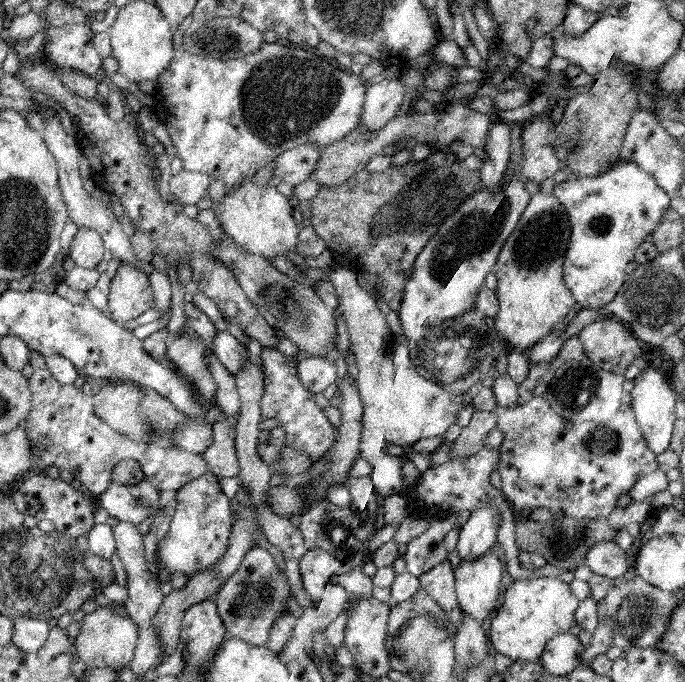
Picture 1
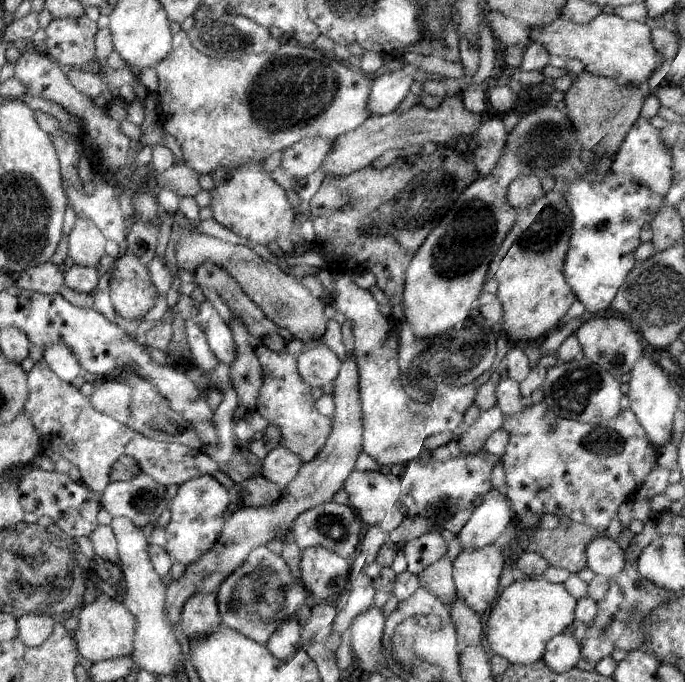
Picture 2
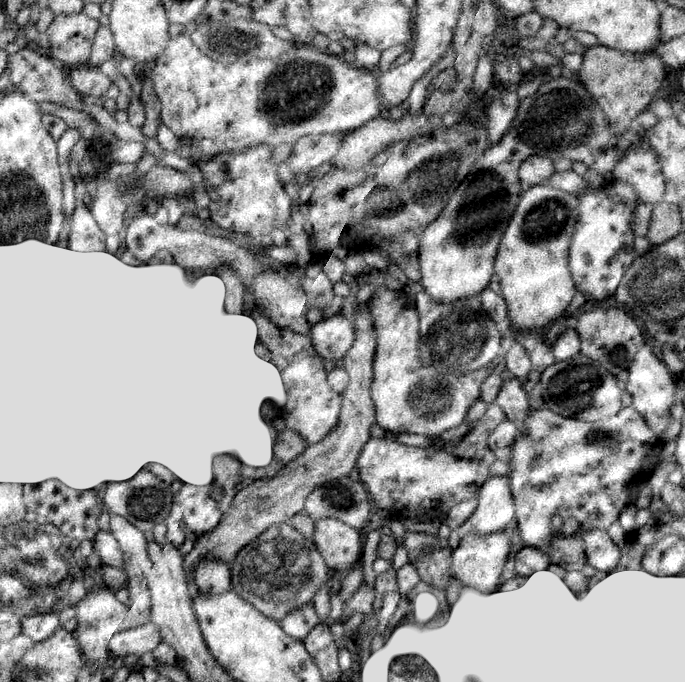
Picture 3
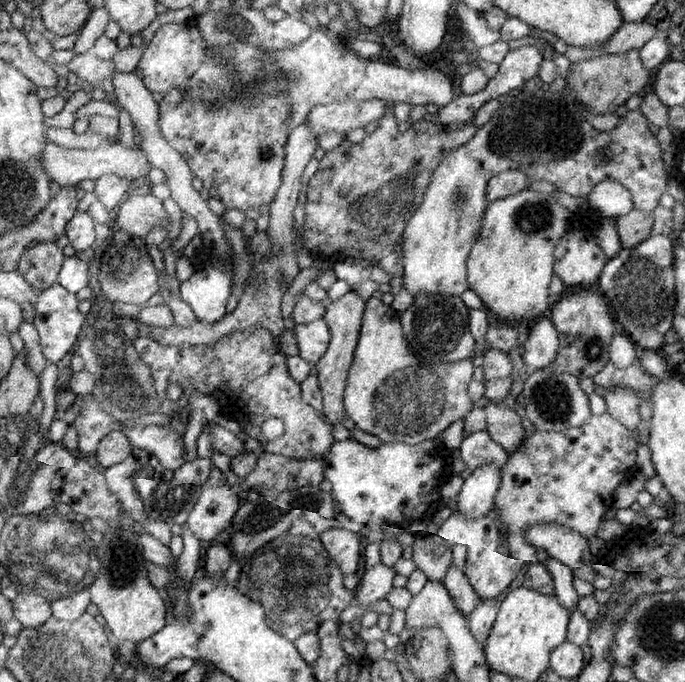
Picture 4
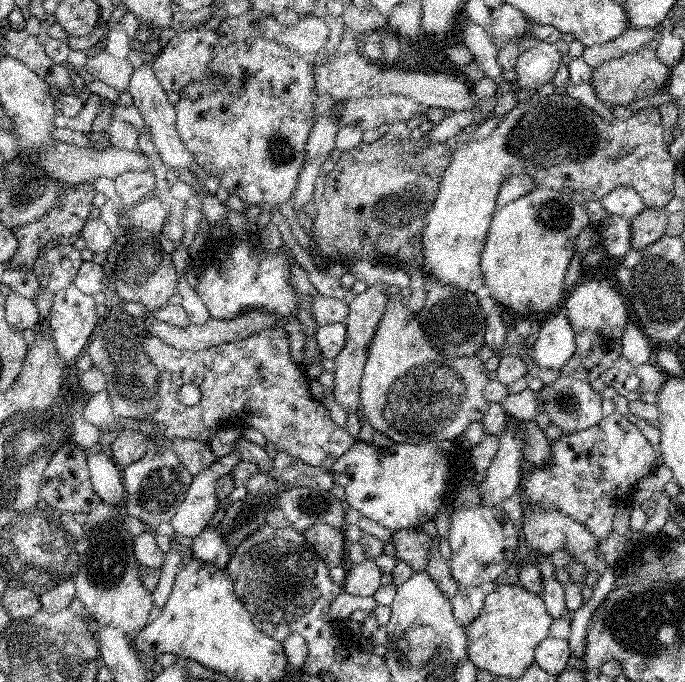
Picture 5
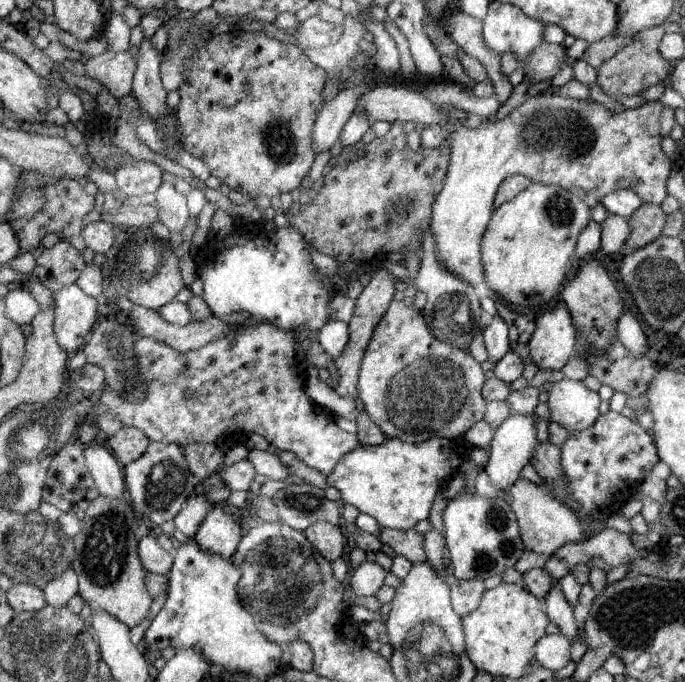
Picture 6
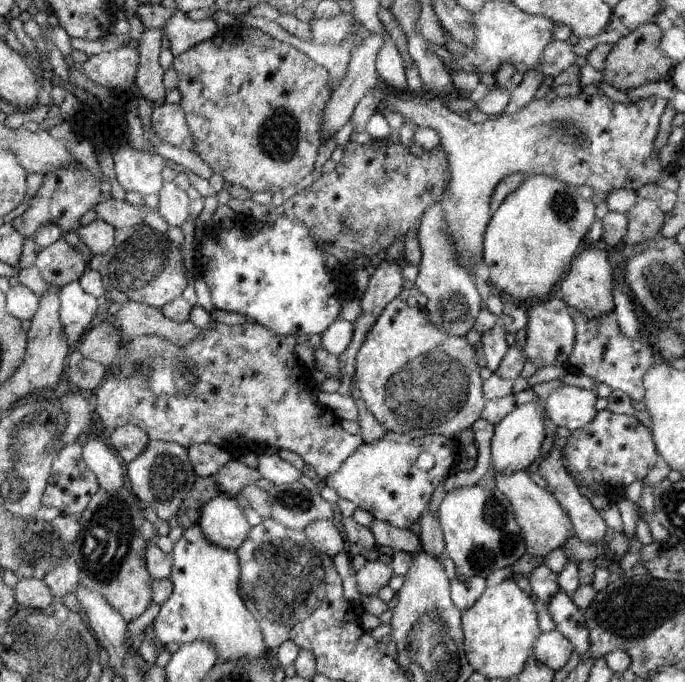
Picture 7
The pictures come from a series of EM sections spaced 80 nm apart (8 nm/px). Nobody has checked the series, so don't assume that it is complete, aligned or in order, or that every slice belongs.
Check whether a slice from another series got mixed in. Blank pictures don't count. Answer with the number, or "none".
none

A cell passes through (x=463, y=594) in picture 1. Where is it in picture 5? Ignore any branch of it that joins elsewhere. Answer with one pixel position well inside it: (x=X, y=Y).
(x=484, y=542)

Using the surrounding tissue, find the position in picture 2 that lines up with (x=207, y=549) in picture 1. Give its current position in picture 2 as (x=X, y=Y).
(x=207, y=547)

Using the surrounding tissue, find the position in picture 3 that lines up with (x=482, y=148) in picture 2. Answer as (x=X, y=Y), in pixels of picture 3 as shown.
(x=496, y=124)

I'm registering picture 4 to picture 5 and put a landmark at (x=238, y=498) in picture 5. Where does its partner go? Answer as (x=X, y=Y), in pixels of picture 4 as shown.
(x=253, y=501)

